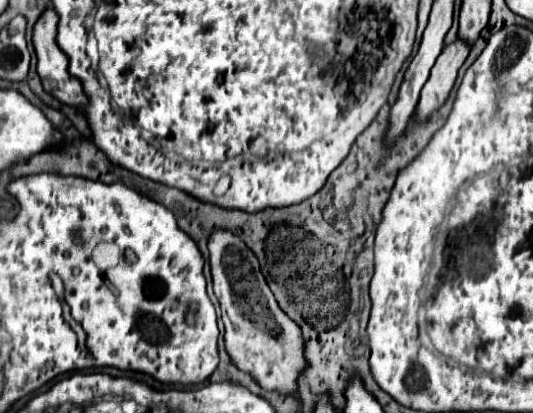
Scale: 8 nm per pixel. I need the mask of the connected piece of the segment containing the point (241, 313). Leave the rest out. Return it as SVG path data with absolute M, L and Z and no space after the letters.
M216 231L212 233L208 241L210 249L210 267L212 267L212 279L214 279L214 295L220 301L222 307L222 321L224 321L224 345L226 353L230 355L232 363L252 375L252 379L264 389L264 391L278 391L282 395L296 395L294 389L298 389L298 377L302 375L302 369L306 369L306 357L304 357L304 341L302 331L298 325L278 307L272 291L268 289L268 283L264 275L260 273L260 265L256 255L242 245L242 239L232 235L230 231Z

